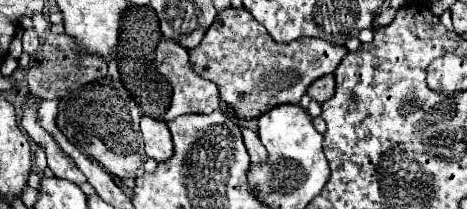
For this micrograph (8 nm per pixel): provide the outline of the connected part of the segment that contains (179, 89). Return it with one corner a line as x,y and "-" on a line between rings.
160,39
158,43
158,51
156,51
156,59
154,59
154,67
158,69
160,75
166,77
166,81
172,87
172,103
170,109
166,111
166,121
172,121
180,115
186,113
212,113
214,109
218,109
220,105
220,95
218,95
218,87
212,81
206,81
202,77
198,77
192,69
190,69
190,61
188,61
188,53
184,47
180,47
176,41
170,39

